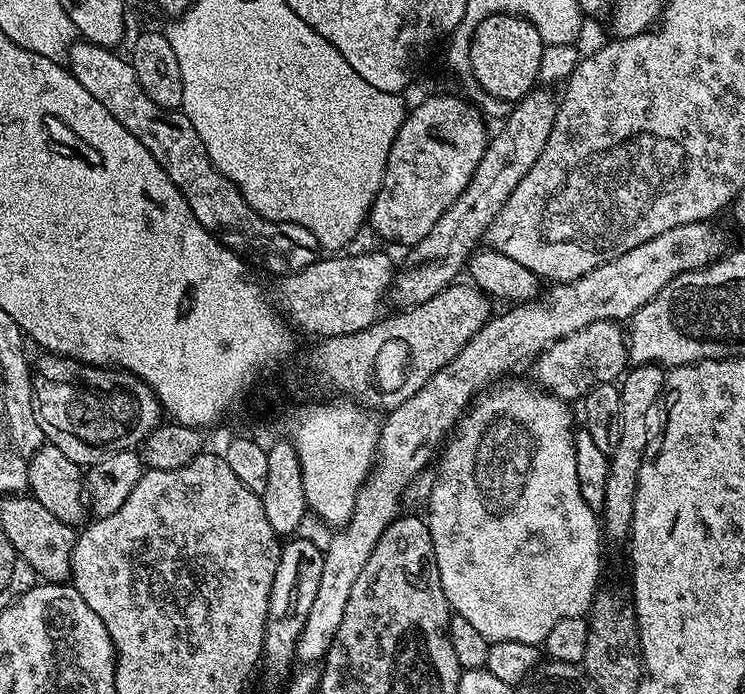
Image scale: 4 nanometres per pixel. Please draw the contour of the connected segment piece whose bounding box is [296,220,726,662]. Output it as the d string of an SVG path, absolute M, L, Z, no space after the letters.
M703 220L674 226L674 230L666 230L650 238L650 242L642 242L642 246L626 250L626 254L590 270L590 274L582 278L553 283L549 287L552 289L549 292L547 289L542 298L509 307L509 312L501 316L493 315L482 330L478 330L478 334L474 334L474 338L470 338L470 342L466 342L466 346L462 346L462 350L458 350L458 354L450 358L450 362L446 362L446 366L442 366L442 370L438 370L422 390L418 390L418 394L406 398L402 406L383 417L376 458L368 481L358 492L350 518L333 531L330 546L323 549L322 578L318 578L318 594L314 594L310 614L306 614L306 626L302 626L302 634L298 638L297 661L323 661L334 634L338 634L350 590L358 573L366 567L374 546L378 546L382 530L401 515L400 503L405 503L408 487L418 474L426 471L432 459L437 459L438 449L459 425L461 416L468 411L472 401L508 374L503 372L518 367L523 360L531 361L554 342L590 326L590 322L631 321L632 315L642 310L642 306L654 299L662 286L669 284L674 277L719 260L726 252L724 236L712 226Z

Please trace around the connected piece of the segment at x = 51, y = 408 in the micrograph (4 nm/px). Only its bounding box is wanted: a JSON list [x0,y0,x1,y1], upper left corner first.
[31,354,162,466]

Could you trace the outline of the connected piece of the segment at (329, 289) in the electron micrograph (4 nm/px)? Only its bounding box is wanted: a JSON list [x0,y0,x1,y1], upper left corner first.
[275,252,394,338]

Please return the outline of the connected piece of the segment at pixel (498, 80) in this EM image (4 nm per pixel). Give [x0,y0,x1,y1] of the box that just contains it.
[470,12,546,102]

